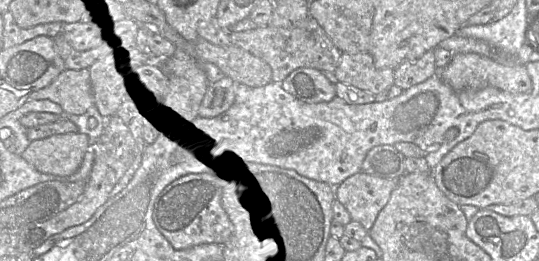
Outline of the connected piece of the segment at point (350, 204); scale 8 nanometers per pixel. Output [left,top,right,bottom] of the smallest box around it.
[334,172,397,230]

